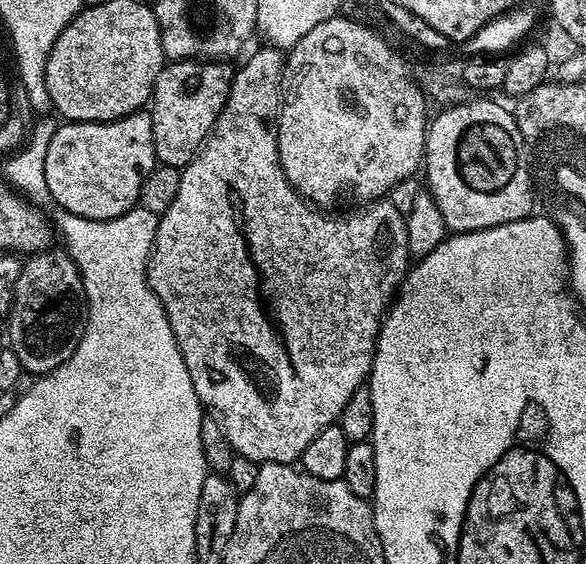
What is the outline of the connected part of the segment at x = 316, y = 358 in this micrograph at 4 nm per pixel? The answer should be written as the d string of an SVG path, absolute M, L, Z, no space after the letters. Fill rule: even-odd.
M264 47L253 53L233 74L233 82L227 95L227 103L215 119L209 138L201 146L192 161L181 169L179 195L175 195L175 203L160 214L157 223L157 234L153 240L153 249L149 252L149 286L161 301L163 311L175 335L175 343L187 367L187 375L191 377L191 387L201 400L202 406L220 423L225 438L234 454L246 457L258 463L274 461L284 465L300 462L303 447L319 435L328 425L340 418L343 407L347 407L347 399L351 399L355 387L366 384L369 373L373 370L373 356L377 350L377 337L381 334L381 322L400 290L410 268L411 258L407 247L406 214L395 211L395 207L387 199L381 199L358 213L349 213L346 217L330 215L326 221L321 219L320 208L306 201L300 193L293 190L293 185L281 166L279 147L277 146L277 114L281 111L283 85L279 78L285 72L285 57L282 50L276 47ZM385 223L385 241L379 239L379 227ZM367 243L373 243L371 255L365 255Z

